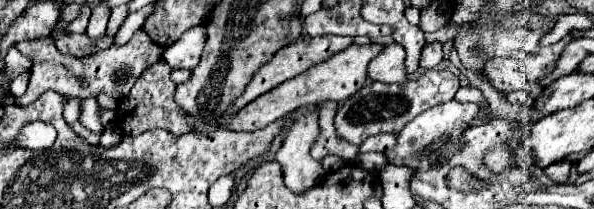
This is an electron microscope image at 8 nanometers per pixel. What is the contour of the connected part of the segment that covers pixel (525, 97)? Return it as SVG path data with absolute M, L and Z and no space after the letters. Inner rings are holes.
M527 90L509 92L509 94L507 94L507 100L511 100L513 103L517 102L517 104L527 107L530 107L534 102L533 97Z

